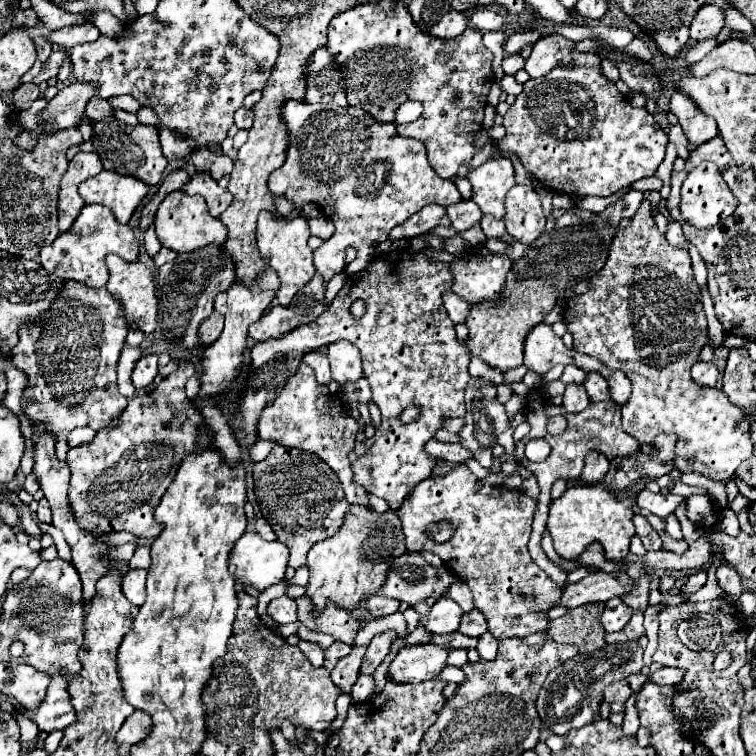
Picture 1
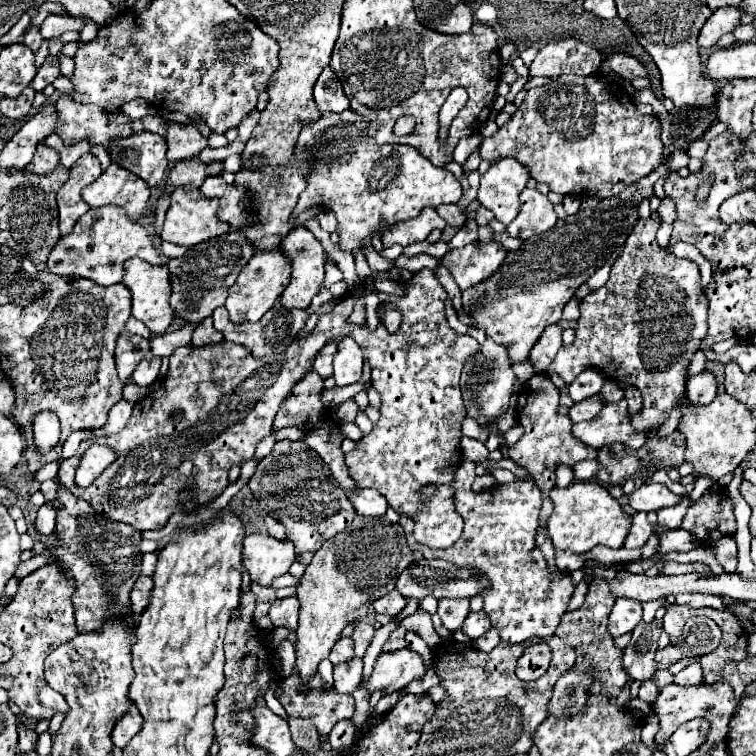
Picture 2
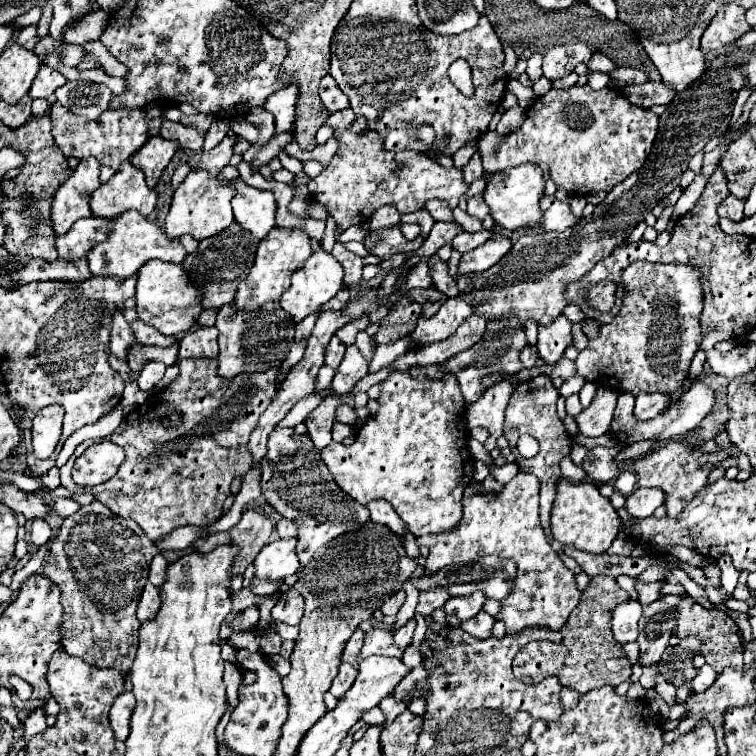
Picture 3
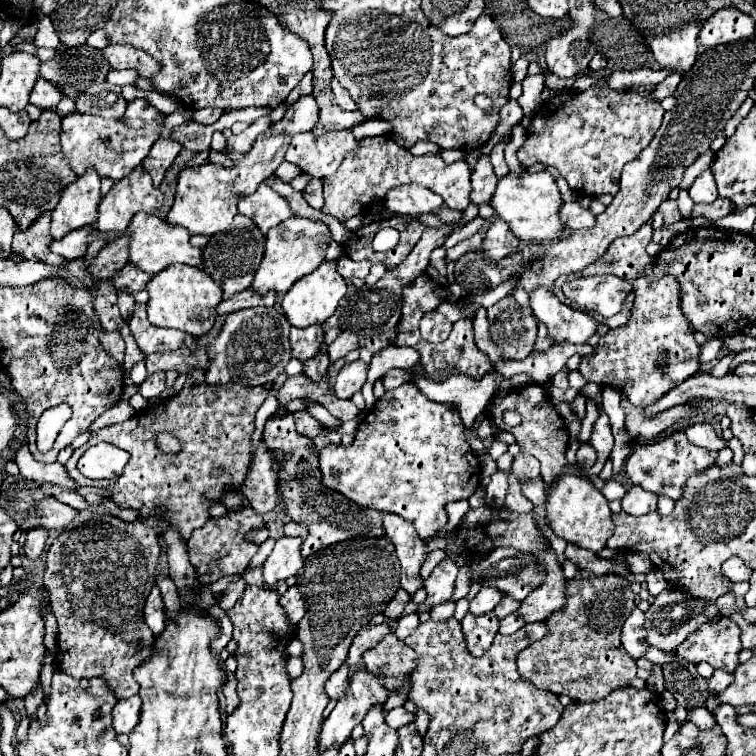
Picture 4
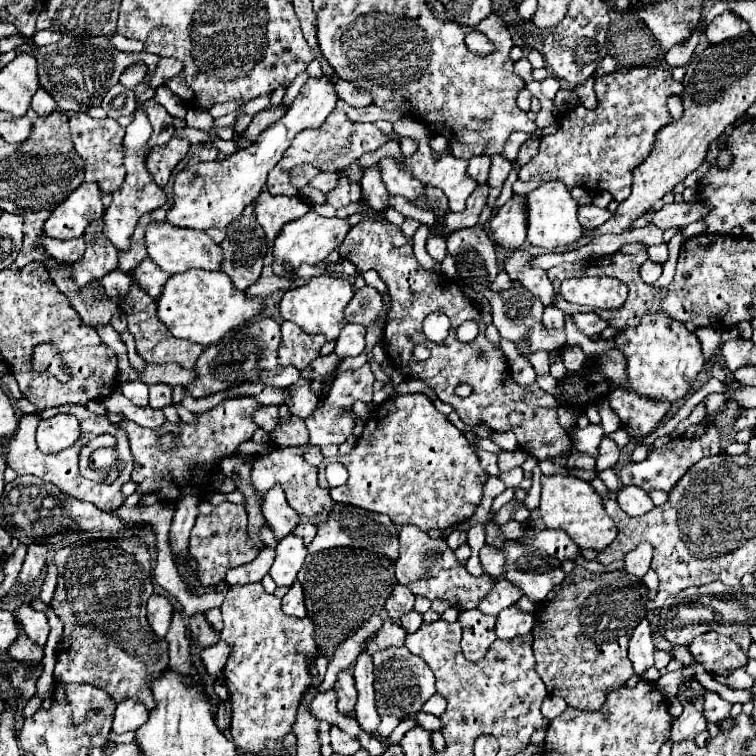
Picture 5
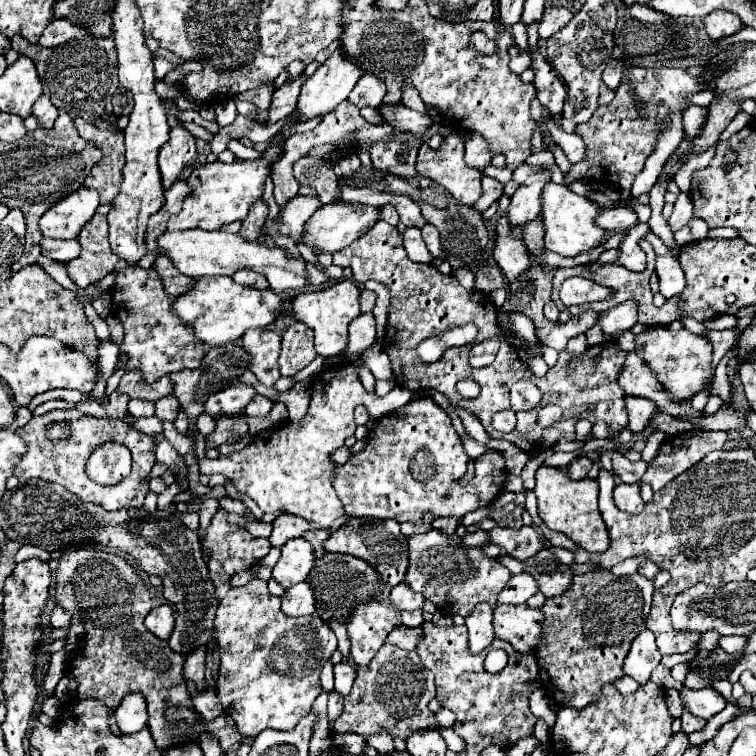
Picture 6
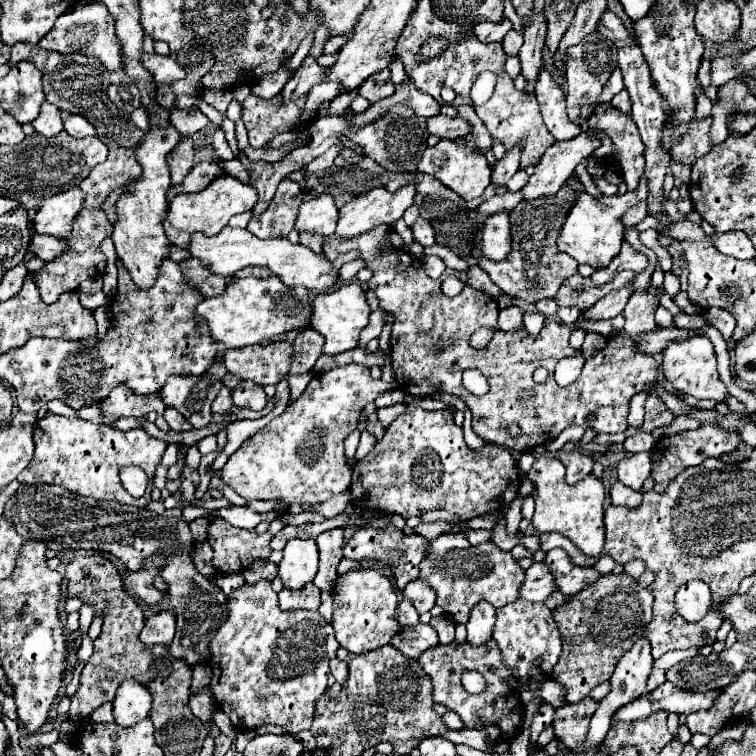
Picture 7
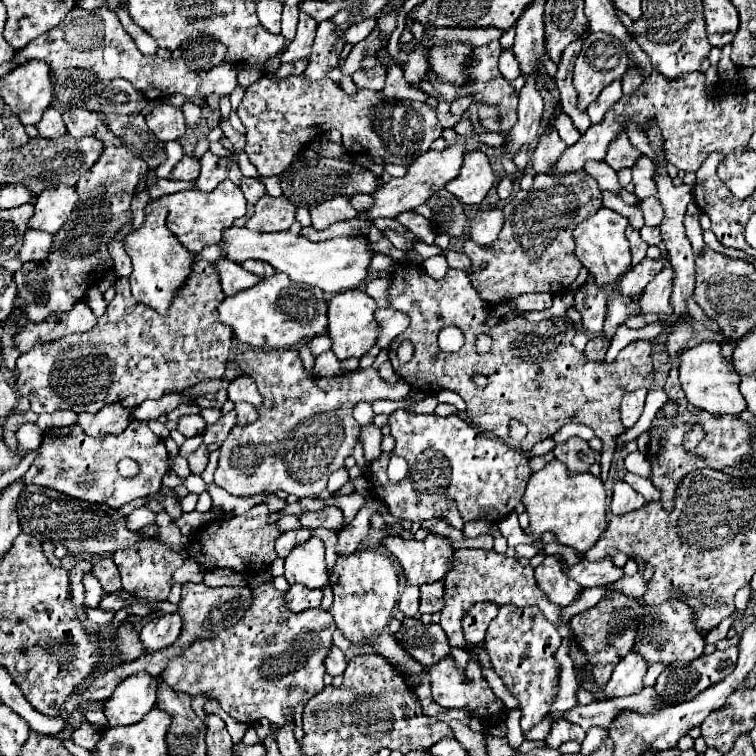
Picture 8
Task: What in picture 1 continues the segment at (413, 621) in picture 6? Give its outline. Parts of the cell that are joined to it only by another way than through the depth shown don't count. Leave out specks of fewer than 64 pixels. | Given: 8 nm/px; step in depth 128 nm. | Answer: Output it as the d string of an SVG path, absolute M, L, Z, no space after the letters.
M390 630L390 632L384 632L380 636L376 636L370 646L366 648L366 654L362 658L362 666L360 666L360 674L374 674L374 670L378 668L378 664L384 660L384 656L388 654L390 650L390 644L396 640L396 634Z

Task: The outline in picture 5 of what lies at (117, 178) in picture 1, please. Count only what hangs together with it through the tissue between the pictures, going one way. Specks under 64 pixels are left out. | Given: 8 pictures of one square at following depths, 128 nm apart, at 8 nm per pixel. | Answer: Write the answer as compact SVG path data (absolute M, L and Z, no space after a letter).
M140 106L134 112L134 122L126 128L126 136L124 136L124 146L126 146L126 156L124 156L124 166L126 166L126 180L124 184L112 194L112 204L106 208L104 212L104 230L102 234L120 250L120 248L128 248L128 240L136 228L136 222L142 214L152 212L160 206L166 204L166 194L162 188L156 186L156 182L152 180L152 176L146 170L144 158L146 158L146 142L152 134L152 126L148 122L148 118L144 116L144 112L140 110Z

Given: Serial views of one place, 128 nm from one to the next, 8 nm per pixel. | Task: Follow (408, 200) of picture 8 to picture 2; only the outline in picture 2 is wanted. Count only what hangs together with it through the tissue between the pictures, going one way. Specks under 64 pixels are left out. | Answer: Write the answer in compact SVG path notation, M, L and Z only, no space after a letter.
M266 250L266 252L256 252L246 268L240 272L238 280L228 288L228 298L226 298L226 308L230 314L232 324L244 324L244 322L256 322L262 318L268 308L274 306L276 298L284 292L284 288L290 282L290 264L286 256L280 256L280 250Z

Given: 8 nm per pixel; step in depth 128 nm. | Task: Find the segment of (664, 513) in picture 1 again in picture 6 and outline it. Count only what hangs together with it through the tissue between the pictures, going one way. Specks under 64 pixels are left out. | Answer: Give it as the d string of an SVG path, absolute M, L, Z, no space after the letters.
M618 484L614 488L614 502L620 510L628 514L640 514L644 508L644 500L640 496L638 484Z

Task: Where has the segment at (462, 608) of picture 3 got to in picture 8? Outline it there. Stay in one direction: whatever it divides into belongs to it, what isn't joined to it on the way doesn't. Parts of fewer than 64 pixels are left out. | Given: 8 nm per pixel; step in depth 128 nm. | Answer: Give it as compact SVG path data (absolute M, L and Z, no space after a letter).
M546 556L544 562L540 566L536 566L534 578L536 578L538 588L548 596L548 600L558 606L570 604L582 590L580 584L576 584L572 578L568 578L562 572L556 556Z

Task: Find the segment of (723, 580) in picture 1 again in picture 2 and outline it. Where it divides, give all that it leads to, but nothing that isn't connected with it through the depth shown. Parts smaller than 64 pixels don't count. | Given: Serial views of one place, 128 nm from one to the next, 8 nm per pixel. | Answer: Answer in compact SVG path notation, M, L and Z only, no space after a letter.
M698 546L687 553L672 552L666 560L679 563L702 562L710 567L712 574L719 575L724 572L723 567L715 559L711 547Z

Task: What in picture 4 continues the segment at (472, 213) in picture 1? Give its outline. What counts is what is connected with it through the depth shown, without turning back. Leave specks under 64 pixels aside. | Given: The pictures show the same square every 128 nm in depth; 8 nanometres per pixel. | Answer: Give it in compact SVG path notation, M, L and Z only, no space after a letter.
M412 184L388 192L384 206L396 214L418 216L418 214L434 214L444 206L444 200L434 192L430 192L428 188L420 188Z

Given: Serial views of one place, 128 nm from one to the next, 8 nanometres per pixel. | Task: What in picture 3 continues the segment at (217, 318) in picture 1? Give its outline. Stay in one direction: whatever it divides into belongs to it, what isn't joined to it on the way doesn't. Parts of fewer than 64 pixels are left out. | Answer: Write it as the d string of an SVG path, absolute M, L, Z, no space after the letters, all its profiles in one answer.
M200 326L196 330L186 332L180 340L180 354L178 358L214 358L218 356L218 332L214 326Z

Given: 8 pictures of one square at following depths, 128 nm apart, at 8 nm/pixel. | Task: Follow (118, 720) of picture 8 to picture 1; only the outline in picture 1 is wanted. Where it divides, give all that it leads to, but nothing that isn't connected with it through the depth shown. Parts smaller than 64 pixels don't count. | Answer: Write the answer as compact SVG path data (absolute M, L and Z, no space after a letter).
M136 710L130 718L124 720L122 728L116 734L116 742L118 744L138 744L148 736L150 728L152 728L150 716L142 710Z

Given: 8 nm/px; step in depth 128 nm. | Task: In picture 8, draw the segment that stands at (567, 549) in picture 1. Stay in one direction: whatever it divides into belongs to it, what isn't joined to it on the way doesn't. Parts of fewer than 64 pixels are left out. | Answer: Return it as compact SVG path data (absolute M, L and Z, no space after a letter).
M550 460L542 470L532 472L522 502L526 504L526 510L530 514L530 532L534 536L552 532L556 534L560 544L570 546L576 552L586 552L588 548L592 548L606 530L604 482L590 472L570 478L564 464L560 464L558 460Z

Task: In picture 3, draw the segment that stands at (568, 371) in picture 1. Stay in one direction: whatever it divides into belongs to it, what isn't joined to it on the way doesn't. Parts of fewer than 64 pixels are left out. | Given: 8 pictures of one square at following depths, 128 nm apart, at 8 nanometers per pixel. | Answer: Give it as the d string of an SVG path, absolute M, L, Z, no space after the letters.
M586 382L584 386L582 386L582 390L580 390L580 402L582 402L582 406L586 408L590 402L592 402L592 398L594 398L594 394L596 394L596 390L598 390L598 384L594 384L594 382Z

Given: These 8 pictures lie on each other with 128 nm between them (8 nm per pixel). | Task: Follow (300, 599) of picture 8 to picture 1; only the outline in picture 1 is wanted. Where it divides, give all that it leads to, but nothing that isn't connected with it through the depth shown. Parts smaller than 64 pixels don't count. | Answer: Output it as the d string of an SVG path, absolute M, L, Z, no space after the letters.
M280 596L274 598L268 604L268 616L276 622L276 624L288 624L288 622L296 622L296 602L288 596Z

